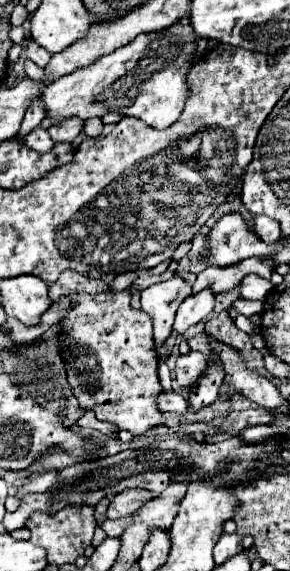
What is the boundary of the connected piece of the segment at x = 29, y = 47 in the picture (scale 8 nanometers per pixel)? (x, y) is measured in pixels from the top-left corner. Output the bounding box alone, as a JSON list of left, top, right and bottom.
[24,38,50,66]

